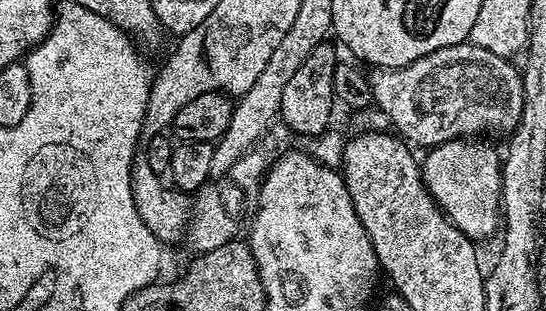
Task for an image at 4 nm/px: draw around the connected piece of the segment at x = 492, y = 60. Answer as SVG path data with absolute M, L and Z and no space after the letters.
M467 42L436 50L403 68L371 71L370 89L376 108L394 123L393 131L411 145L419 144L422 150L429 150L449 140L481 137L481 132L510 134L518 127L524 110L522 74L515 65L513 68L510 64L509 59Z

